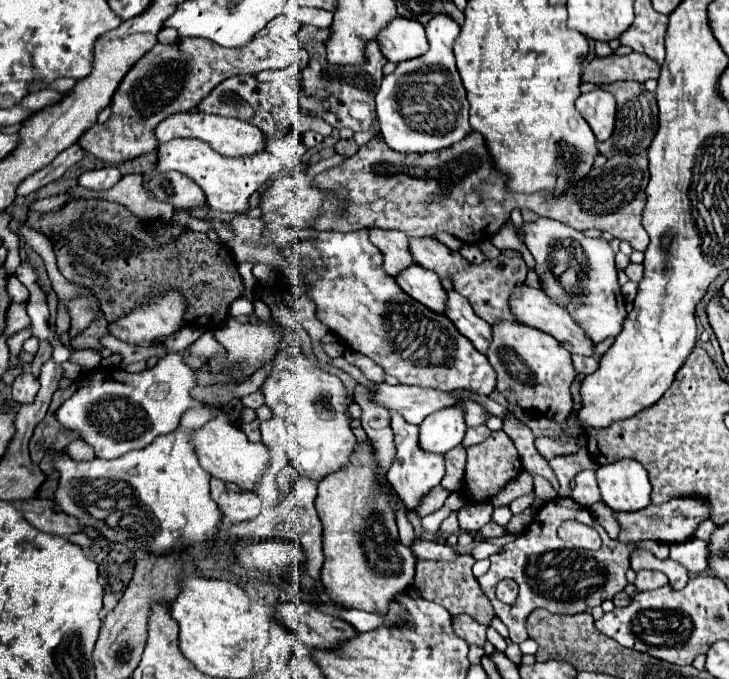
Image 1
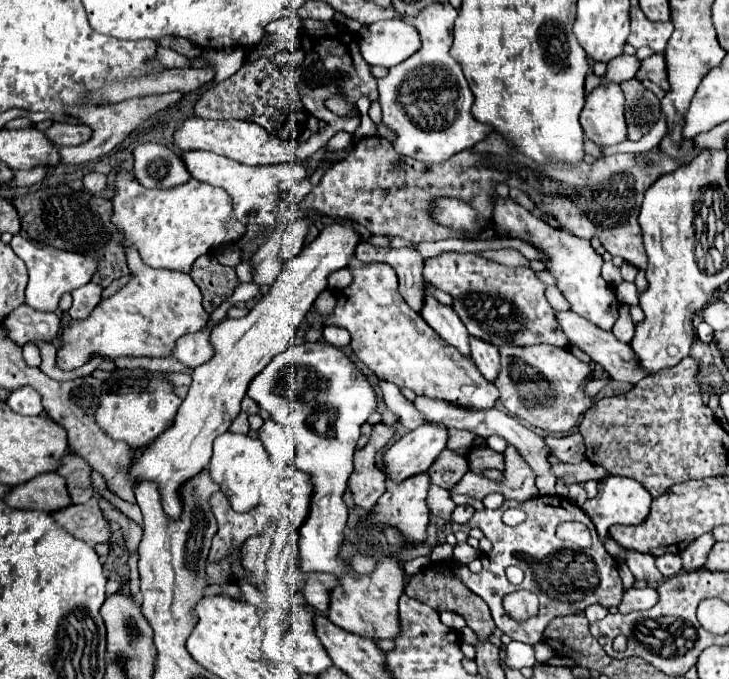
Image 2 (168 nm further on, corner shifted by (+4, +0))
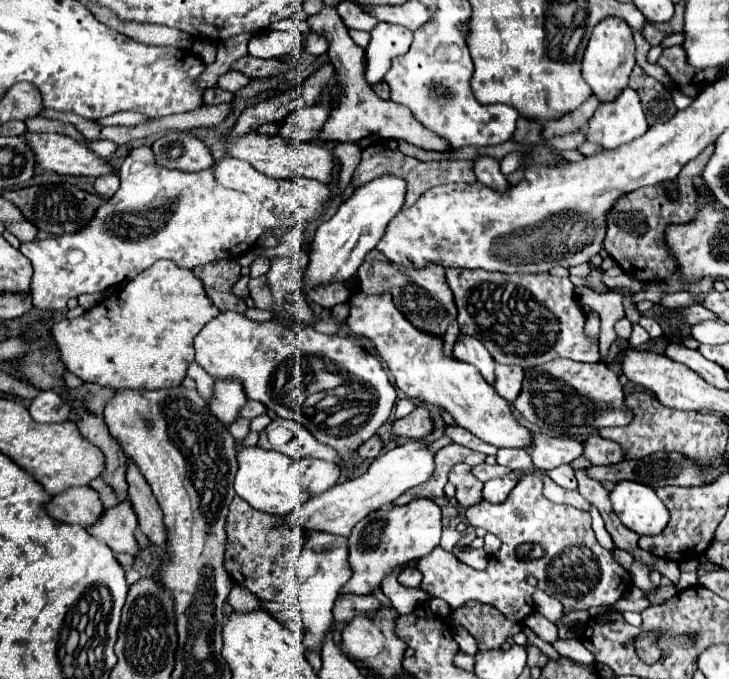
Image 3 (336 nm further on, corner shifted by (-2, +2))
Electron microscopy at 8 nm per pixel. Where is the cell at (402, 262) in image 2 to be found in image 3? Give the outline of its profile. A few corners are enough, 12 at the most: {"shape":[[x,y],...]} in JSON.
{"shape":[[377,249],[363,293],[391,293],[415,329],[441,337],[457,319],[445,269],[409,269]]}

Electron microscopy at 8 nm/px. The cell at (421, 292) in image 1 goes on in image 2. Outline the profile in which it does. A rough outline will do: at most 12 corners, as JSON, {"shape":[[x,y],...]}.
{"shape":[[425,285],[421,317],[463,355],[469,333],[451,305]]}

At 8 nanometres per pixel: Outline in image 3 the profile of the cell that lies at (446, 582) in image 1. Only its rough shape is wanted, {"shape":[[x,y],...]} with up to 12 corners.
{"shape":[[475,601],[455,609],[451,621],[499,649],[521,625]]}

